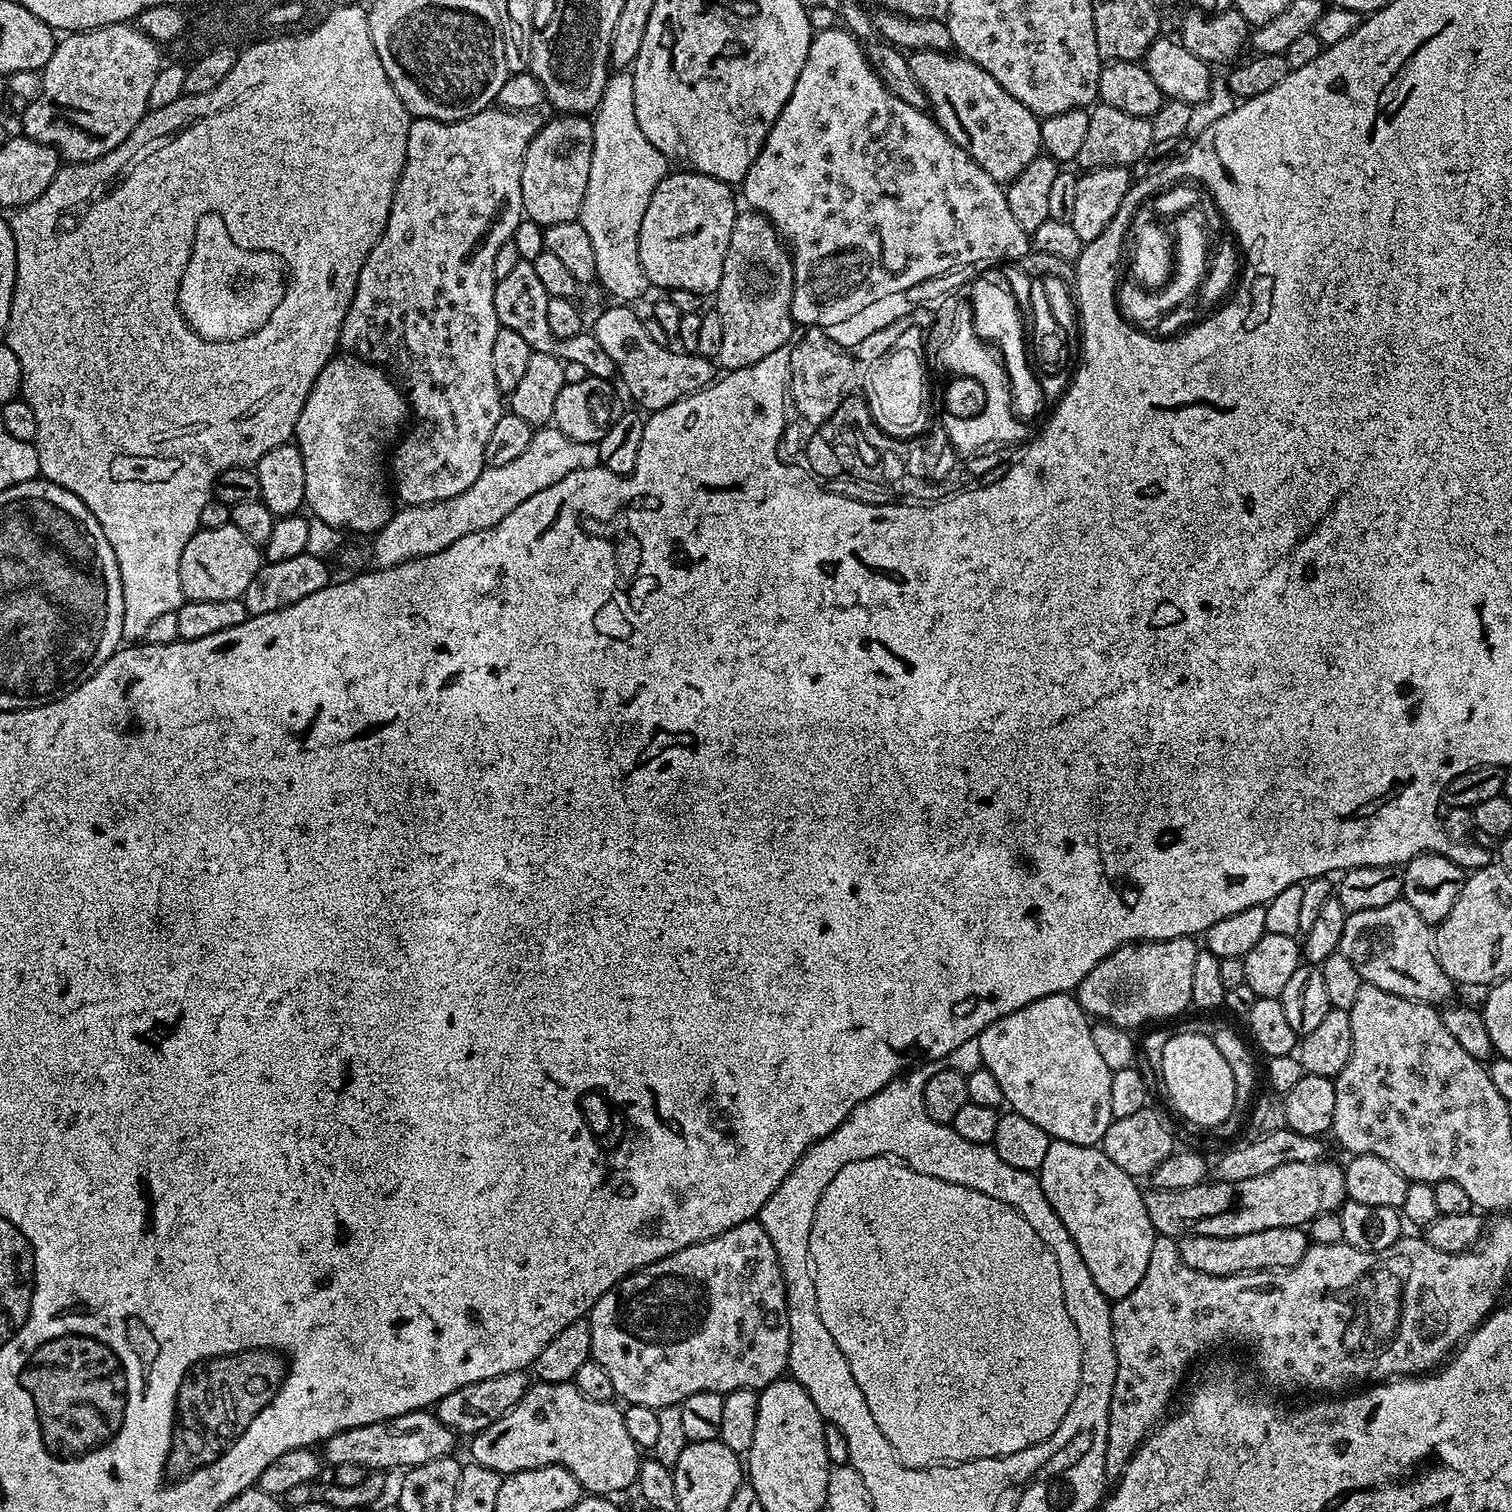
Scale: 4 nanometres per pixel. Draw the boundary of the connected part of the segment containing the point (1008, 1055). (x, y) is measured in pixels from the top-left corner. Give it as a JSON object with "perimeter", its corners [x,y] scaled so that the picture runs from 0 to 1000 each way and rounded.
{"perimeter":[[[698,656],[677,667],[673,667],[668,671],[654,677],[648,683],[647,687],[650,706],[653,706],[657,713],[660,713],[660,718],[663,718],[663,724],[669,735],[689,745],[689,747],[692,747],[696,754],[723,758],[729,755],[737,740],[734,734],[736,708],[731,705],[731,702],[729,702],[724,692],[722,677],[711,658]]]}

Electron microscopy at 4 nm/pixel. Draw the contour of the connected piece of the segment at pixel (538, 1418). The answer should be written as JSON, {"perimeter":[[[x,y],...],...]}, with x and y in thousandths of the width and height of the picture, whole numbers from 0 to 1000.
{"perimeter":[[[354,914],[336,933],[337,939],[333,940],[333,943],[352,947],[351,954],[353,954],[353,964],[349,966],[349,971],[368,968],[382,978],[387,987],[405,988],[402,987],[410,987],[421,981],[425,965],[414,946],[412,933],[406,929],[388,925],[378,914]]]}

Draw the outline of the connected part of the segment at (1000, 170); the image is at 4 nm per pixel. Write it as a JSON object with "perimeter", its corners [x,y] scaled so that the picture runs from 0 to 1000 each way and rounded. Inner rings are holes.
{"perimeter":[[[606,33],[600,38],[603,50],[607,57],[611,58],[613,68],[618,75],[618,79],[628,92],[633,95],[646,108],[660,120],[669,120],[671,119],[685,103],[688,103],[688,97],[688,79],[683,76],[683,73],[673,65],[671,65],[661,56],[649,44],[644,40],[639,40],[634,36],[627,34],[617,34],[616,33]]]}

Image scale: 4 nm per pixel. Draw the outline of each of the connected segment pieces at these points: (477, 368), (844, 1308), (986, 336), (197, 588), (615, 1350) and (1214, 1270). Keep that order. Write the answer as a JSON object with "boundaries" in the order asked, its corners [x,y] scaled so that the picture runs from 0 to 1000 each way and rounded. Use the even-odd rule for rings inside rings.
{"boundaries":[[[[323,70],[320,72],[319,74],[310,77],[307,79],[300,79],[298,81],[294,81],[293,79],[281,79],[280,78],[275,78],[272,80],[272,83],[269,83],[269,92],[267,93],[267,111],[265,112],[265,116],[262,120],[262,127],[260,128],[258,137],[257,139],[257,148],[254,150],[254,153],[251,154],[251,159],[245,165],[245,168],[242,171],[242,173],[239,176],[239,179],[235,181],[235,194],[231,196],[231,200],[230,202],[230,207],[229,210],[225,215],[225,224],[226,228],[228,228],[231,233],[235,234],[249,242],[253,242],[257,247],[263,246],[263,248],[267,251],[267,256],[269,257],[269,265],[272,270],[275,272],[275,275],[278,278],[272,283],[272,286],[265,292],[265,296],[267,299],[262,299],[259,302],[259,317],[262,319],[262,325],[265,327],[265,333],[267,335],[274,335],[276,333],[288,333],[289,331],[297,331],[298,328],[302,328],[308,325],[310,321],[317,316],[317,313],[320,312],[321,309],[321,297],[323,296],[323,290],[324,287],[327,284],[327,282],[329,279],[329,276],[332,274],[332,270],[331,270],[331,264],[332,264],[332,260],[330,255],[328,254],[327,250],[327,239],[325,239],[325,232],[327,231],[327,224],[331,220],[331,211],[329,208],[327,205],[327,192],[328,191],[328,183],[325,182],[325,174],[327,173],[327,168],[329,168],[329,165],[332,165],[333,161],[338,159],[339,156],[341,154],[341,150],[343,149],[345,144],[347,143],[347,134],[345,134],[345,123],[344,122],[344,116],[345,115],[345,110],[347,109],[347,103],[349,99],[349,95],[354,91],[357,86],[358,81],[358,77],[356,78],[352,75],[352,73],[334,73],[331,70]]],[[[581,765],[571,768],[563,768],[554,774],[554,778],[546,784],[540,796],[540,802],[537,806],[537,813],[536,813],[534,837],[537,838],[538,856],[541,858],[541,869],[544,872],[544,875],[550,876],[549,885],[552,885],[553,881],[558,881],[558,889],[555,889],[554,893],[558,892],[557,896],[561,894],[560,901],[562,903],[562,909],[565,909],[565,914],[567,914],[567,919],[574,918],[574,915],[577,915],[577,918],[585,918],[585,929],[577,929],[575,935],[578,935],[578,940],[581,940],[581,946],[583,946],[583,948],[586,948],[586,954],[589,954],[589,956],[593,960],[593,964],[600,971],[613,971],[625,967],[667,963],[673,959],[679,959],[681,956],[694,951],[694,948],[697,948],[697,946],[700,946],[702,938],[705,938],[705,933],[708,933],[708,927],[710,927],[716,911],[716,890],[713,888],[713,880],[705,866],[705,861],[702,856],[702,843],[700,843],[700,835],[697,832],[697,829],[690,823],[689,819],[687,819],[687,816],[684,816],[684,811],[681,811],[681,808],[679,808],[679,806],[676,806],[676,803],[671,801],[665,794],[656,792],[647,787],[640,786],[638,783],[614,778],[611,776],[607,776],[601,772],[599,769],[593,769],[590,766]]],[[[652,183],[647,183],[640,192],[644,208],[644,217],[650,226],[657,225],[663,234],[665,243],[665,253],[667,255],[667,260],[669,272],[675,278],[681,278],[687,274],[690,269],[692,269],[690,259],[687,249],[684,249],[681,245],[681,237],[679,228],[679,218],[676,217],[675,210],[674,198],[669,192],[665,188],[657,184]]],[[[151,345],[144,346],[142,349],[133,349],[124,355],[123,361],[119,365],[119,390],[125,397],[130,397],[159,397],[165,382],[171,377],[173,365],[170,360],[163,356],[157,348]]],[[[499,806],[493,807],[491,810],[486,810],[482,815],[477,817],[472,817],[470,820],[466,820],[463,823],[457,823],[444,831],[435,833],[428,839],[423,839],[417,844],[413,845],[409,849],[394,858],[394,863],[390,865],[388,870],[388,886],[390,890],[391,899],[394,899],[398,906],[406,914],[406,919],[409,925],[415,929],[430,930],[435,933],[440,933],[449,929],[450,926],[456,922],[462,921],[476,921],[481,922],[489,918],[499,918],[501,919],[511,915],[519,909],[522,896],[522,874],[521,874],[521,862],[517,840],[515,835],[515,829],[507,816],[507,813]]],[[[862,812],[837,813],[817,818],[786,817],[780,821],[780,831],[784,837],[795,843],[815,844],[819,841],[835,841],[843,839],[854,839],[864,829],[865,815]]]]}

